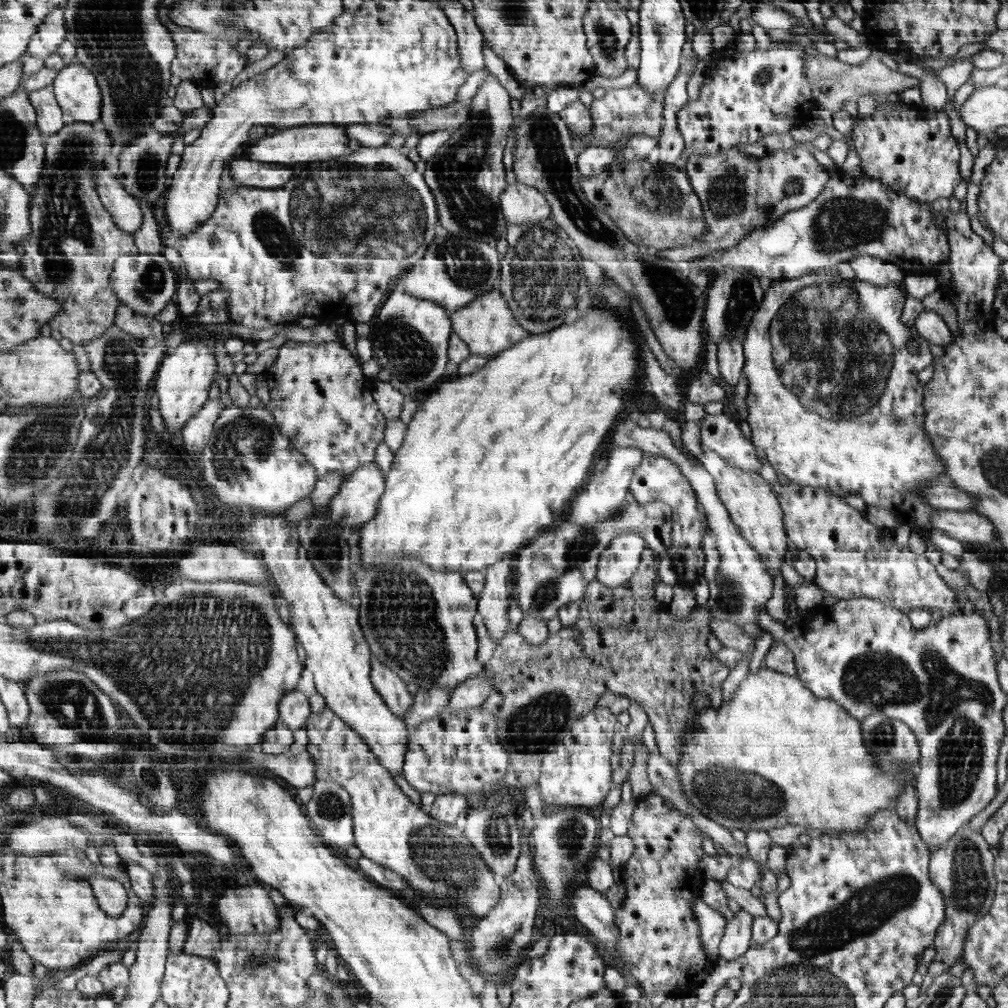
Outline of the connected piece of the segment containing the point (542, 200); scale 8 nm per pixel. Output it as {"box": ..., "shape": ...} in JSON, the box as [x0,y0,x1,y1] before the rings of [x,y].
{"box":[501,184,553,224],"shape":[[[513,184],[501,196],[501,206],[509,224],[537,224],[553,218],[553,206],[545,194],[527,184]]]}

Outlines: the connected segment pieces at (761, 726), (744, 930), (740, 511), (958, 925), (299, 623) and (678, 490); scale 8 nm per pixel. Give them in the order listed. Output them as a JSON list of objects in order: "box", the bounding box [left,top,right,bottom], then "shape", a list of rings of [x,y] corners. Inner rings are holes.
[{"box":[675,666,901,834],"shape":[[[765,666],[755,674],[743,676],[729,700],[709,702],[695,712],[683,734],[675,774],[691,808],[717,826],[729,832],[741,830],[743,834],[755,826],[771,830],[789,824],[813,826],[819,834],[861,832],[871,816],[891,808],[901,788],[897,780],[879,772],[875,758],[867,754],[859,720],[851,718],[837,702],[817,698],[797,676],[773,672]]]},{"box":[719,906,753,960],"shape":[[[733,906],[733,918],[727,920],[725,932],[719,940],[719,960],[737,960],[743,956],[751,946],[751,928],[753,928],[753,916],[741,908]]]},{"box":[717,462,787,576],"shape":[[[731,462],[725,464],[727,468],[723,468],[719,472],[719,482],[717,482],[717,494],[723,502],[723,506],[727,508],[731,520],[739,526],[743,538],[749,542],[749,548],[755,550],[763,564],[769,568],[771,576],[775,572],[779,572],[779,564],[781,564],[781,558],[785,554],[785,538],[787,532],[785,528],[781,526],[781,510],[777,506],[777,494],[771,492],[769,484],[759,476],[759,472],[753,472],[753,470],[745,470],[745,468],[739,468]]]},{"box":[929,822,999,976],"shape":[[[967,822],[963,824],[963,828],[959,828],[959,832],[955,832],[955,836],[951,836],[951,840],[947,840],[947,844],[941,844],[931,852],[929,874],[935,886],[943,890],[947,900],[947,920],[937,932],[935,958],[929,964],[929,972],[933,976],[949,972],[949,968],[953,968],[953,964],[961,960],[973,924],[977,924],[991,912],[993,890],[999,888],[999,878],[993,876],[993,854],[989,852],[989,848],[991,846],[983,838],[983,834],[971,830],[971,822]]]},{"box":[247,516,411,776],"shape":[[[257,516],[253,522],[247,522],[247,526],[253,532],[251,540],[255,540],[265,552],[275,584],[283,590],[283,596],[289,600],[291,608],[295,608],[291,610],[291,626],[305,646],[303,662],[313,674],[317,692],[327,698],[329,708],[333,708],[353,730],[365,736],[363,740],[391,776],[405,776],[411,728],[387,706],[387,700],[383,700],[375,688],[371,676],[373,650],[363,632],[361,610],[353,608],[347,600],[337,598],[333,588],[323,582],[301,544],[299,526],[295,522],[285,520],[285,516]]]},{"box":[629,454,707,584],"shape":[[[645,454],[641,460],[641,466],[633,472],[629,492],[633,494],[637,504],[647,504],[651,500],[653,502],[663,500],[671,508],[673,526],[671,526],[671,544],[667,548],[667,556],[669,556],[681,582],[693,584],[695,580],[699,580],[703,576],[703,566],[705,566],[705,558],[701,552],[701,538],[707,530],[707,520],[697,504],[693,488],[689,486],[687,478],[679,472],[677,464],[673,464],[671,460],[667,460],[663,456]]]}]

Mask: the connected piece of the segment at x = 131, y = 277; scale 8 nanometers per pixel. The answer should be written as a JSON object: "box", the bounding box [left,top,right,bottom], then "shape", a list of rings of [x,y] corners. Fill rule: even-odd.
{"box":[111,254,179,318],"shape":[[[133,254],[121,256],[115,264],[115,272],[111,274],[111,286],[115,286],[115,294],[119,302],[133,308],[137,314],[155,318],[167,306],[167,302],[175,302],[179,292],[179,278],[173,272],[171,262],[159,254]]]}

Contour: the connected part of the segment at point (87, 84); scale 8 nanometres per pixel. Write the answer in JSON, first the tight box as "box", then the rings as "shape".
{"box":[51,62,103,124],"shape":[[[81,62],[63,66],[51,86],[59,104],[75,122],[95,124],[103,118],[103,88],[91,68]]]}

